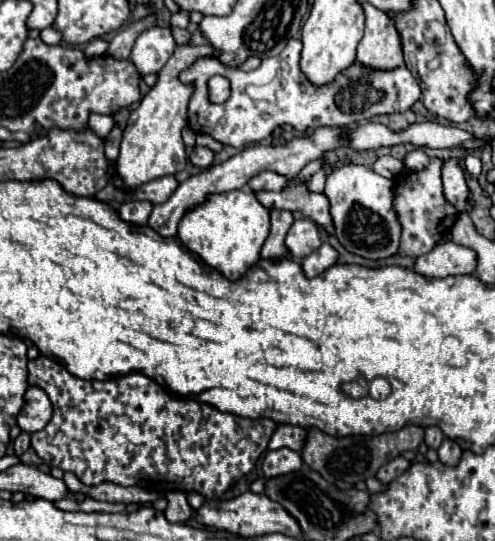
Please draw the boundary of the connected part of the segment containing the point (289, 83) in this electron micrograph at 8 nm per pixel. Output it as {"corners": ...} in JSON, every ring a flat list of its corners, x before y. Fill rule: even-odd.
{"corners":[[290,39,286,49,278,57,268,57,260,63,258,69,254,71,240,71,236,67,222,65,216,57,200,57,196,59,188,69,180,73,180,81,184,85,192,85,194,93,188,103,188,117,190,117,190,127,196,133,206,133,220,141,222,145,232,145,238,149,244,149,252,143,258,143,266,137,272,135,272,131,278,125,292,125,296,131,304,133,308,127,342,127,342,125,352,125,352,123,364,123,374,119,376,115,390,115,390,113,404,113,408,111,422,95,422,89,416,81,416,77,406,69,390,69,390,71,380,71,380,69,370,69,360,63,352,63,348,69,338,73,338,77,326,85,314,85,308,81,308,77,300,71,298,61,300,61,300,51,302,51,302,41],[280,71,282,77,282,87,276,93,276,101,252,101,246,95,246,87,252,83,266,83,276,77],[212,75,224,75,232,83,232,95,226,103,216,105,210,103,208,99,208,79]]}

